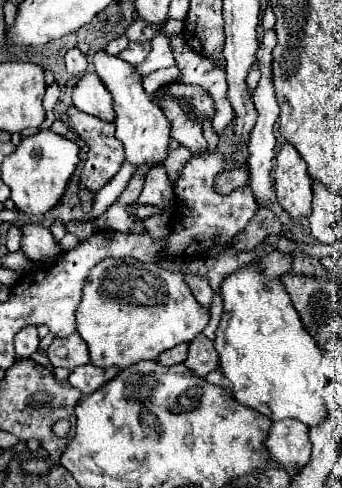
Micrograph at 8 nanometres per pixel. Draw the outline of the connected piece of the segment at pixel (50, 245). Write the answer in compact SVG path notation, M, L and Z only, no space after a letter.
M24 225L22 227L22 249L32 261L42 261L42 259L56 259L60 255L60 245L54 241L50 229L42 225Z

